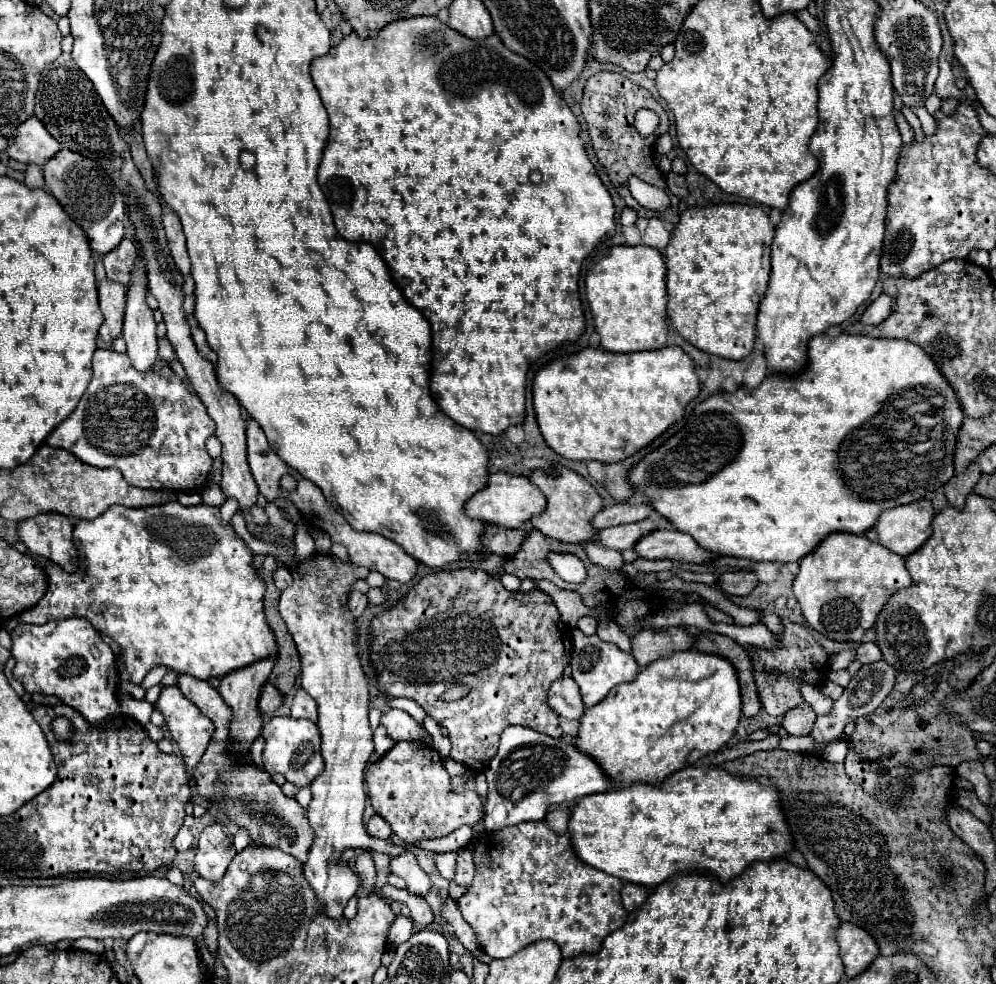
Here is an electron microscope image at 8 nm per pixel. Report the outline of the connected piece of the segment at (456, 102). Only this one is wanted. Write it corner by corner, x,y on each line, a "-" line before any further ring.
435,15
393,21
389,27
383,27
377,37
359,39
355,33
349,33
331,47
327,55
313,59
311,77
329,113
331,129
317,171
319,185
327,201
331,201
331,213
341,237
347,241
371,243
385,259
405,299
429,321
433,353
429,387
435,403
445,415
471,431
499,435
507,427
519,425
525,417
525,375
529,363
563,341
575,341
583,333
585,321
577,291
581,263
601,237
615,231
615,207
579,139
577,117
553,89
549,77
523,55
509,51
499,35
489,35
481,41
469,39

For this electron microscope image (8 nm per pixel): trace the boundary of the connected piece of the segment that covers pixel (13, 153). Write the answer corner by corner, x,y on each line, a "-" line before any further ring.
29,117
21,125
17,125
17,133
7,147
7,155
19,163
43,165
59,149
61,145
45,131
43,123
37,117

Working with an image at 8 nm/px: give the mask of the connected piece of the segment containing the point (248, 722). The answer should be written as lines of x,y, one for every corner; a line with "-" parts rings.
265,657
265,659
259,659
259,661
251,663
251,665
245,665
245,667
235,669
235,671
231,671
231,673
227,673
227,675
221,677
221,685
219,685
217,691
221,693
221,697
225,699
225,703
233,709
231,733
233,733
233,751
237,755
245,755
247,757
253,741
261,733
259,731
263,727
261,713
257,709
253,709
253,703
257,701
257,691
261,689
261,685
269,679
273,665
275,665
275,659
273,657

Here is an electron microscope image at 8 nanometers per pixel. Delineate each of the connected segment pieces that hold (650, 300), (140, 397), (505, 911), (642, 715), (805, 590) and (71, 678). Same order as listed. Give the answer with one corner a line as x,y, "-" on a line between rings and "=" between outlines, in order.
617,245
607,257
597,261
597,265
585,277
587,301
593,313
595,331
601,337
601,347
613,353
633,353
651,351
667,345
667,323
665,323
665,261
663,255
649,245
=
97,349
93,355
93,377
87,391
83,393
77,409
47,437
47,445
61,447
87,465
119,469
125,481
133,487
199,493
207,483
207,475
213,463
205,447
205,441
213,433
215,423
207,415
205,405
197,395
185,389
181,379
161,359
157,359
157,367
153,367
153,371
141,375
139,371
133,371
125,353
=
531,821
493,833
486,832
471,841
471,847
475,847
477,873
471,891
459,899
459,909
465,921
473,927
479,947
493,959
511,957
515,951
539,939
553,939
561,947
563,957
593,953
601,947
605,935
625,923
627,911
619,897
623,883
617,877
579,861
571,849
567,833
553,833
545,821
=
675,651
669,657
661,657
657,661
653,661
651,665
647,665
645,669
641,669
637,673
637,677
629,683
621,683
621,687
615,687
613,691
609,691
609,695
593,705
591,709
585,709
585,715
581,717
581,727
577,733
577,747
585,749
587,755
595,757
597,763
601,763
603,771
607,771
607,775
621,787
621,785
631,785
631,783
639,783
639,781
649,781
649,783
659,783
663,781
667,775
671,775
677,769
683,769
685,765
691,765
703,757
707,757
709,753
717,753
721,749
725,749
729,745
729,741
735,735
735,729
739,725
741,719
741,691
739,691
739,679
737,679
737,671
733,669
733,663
729,663
729,659
721,657
721,655
713,655
713,653
701,653
701,651
=
831,533
809,555
799,561
801,569
793,581
793,593
807,623
835,641
861,641
895,589
911,585
905,559
869,541
865,535
=
71,617
43,625
19,623
11,633
11,639
11,653
17,661
13,675
29,693
55,695
63,699
65,705
81,711
81,715
93,725
99,725
119,713
119,675
115,667
115,655
87,619

